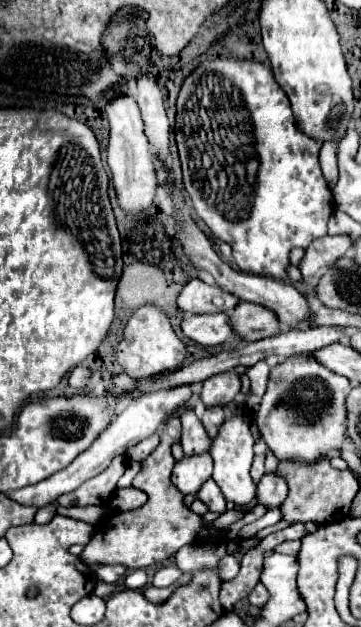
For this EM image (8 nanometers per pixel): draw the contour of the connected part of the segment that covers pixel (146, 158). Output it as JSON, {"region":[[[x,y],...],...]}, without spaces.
{"region":[[[131,95],[117,97],[107,105],[107,117],[109,117],[109,125],[111,125],[107,163],[111,169],[117,203],[129,215],[145,213],[153,207],[153,201],[157,197],[155,193],[159,189],[159,181],[157,181],[157,161],[155,161],[155,155],[151,153],[149,141],[143,133],[143,119],[141,119],[139,107]]]}

